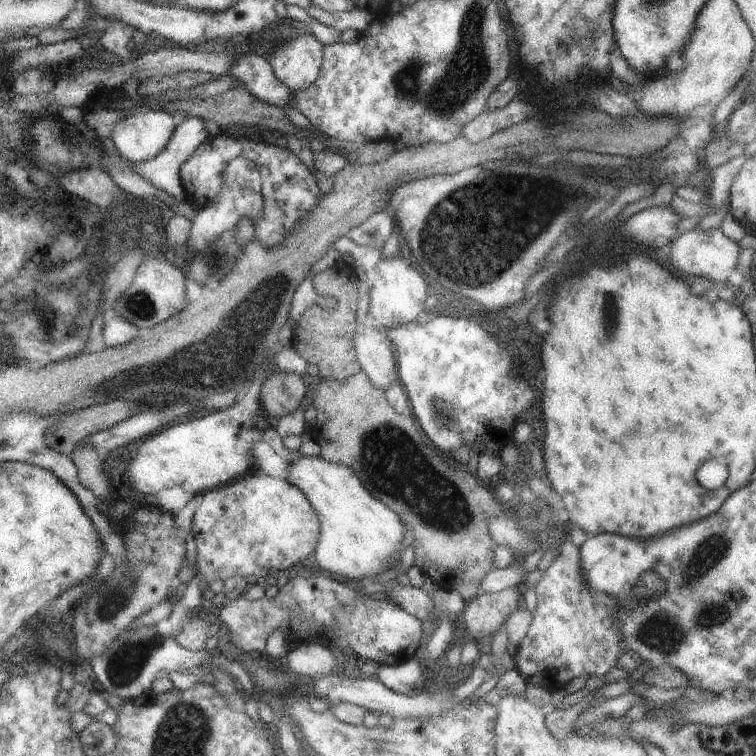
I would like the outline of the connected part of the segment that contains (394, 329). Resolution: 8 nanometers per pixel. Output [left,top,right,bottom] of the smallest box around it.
[382,316,533,457]

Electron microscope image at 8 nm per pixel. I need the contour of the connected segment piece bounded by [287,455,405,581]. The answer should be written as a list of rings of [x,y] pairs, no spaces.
[[[300,455],[287,463],[287,482],[303,493],[317,514],[319,540],[310,557],[315,563],[329,572],[363,581],[387,570],[405,526],[393,510],[367,492],[351,468],[325,462],[319,456]]]

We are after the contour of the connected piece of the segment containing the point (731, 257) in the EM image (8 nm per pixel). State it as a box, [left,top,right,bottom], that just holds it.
[667,227,739,283]

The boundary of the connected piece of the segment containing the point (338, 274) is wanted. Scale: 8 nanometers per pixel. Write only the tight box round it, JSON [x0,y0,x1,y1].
[290,258,360,380]

